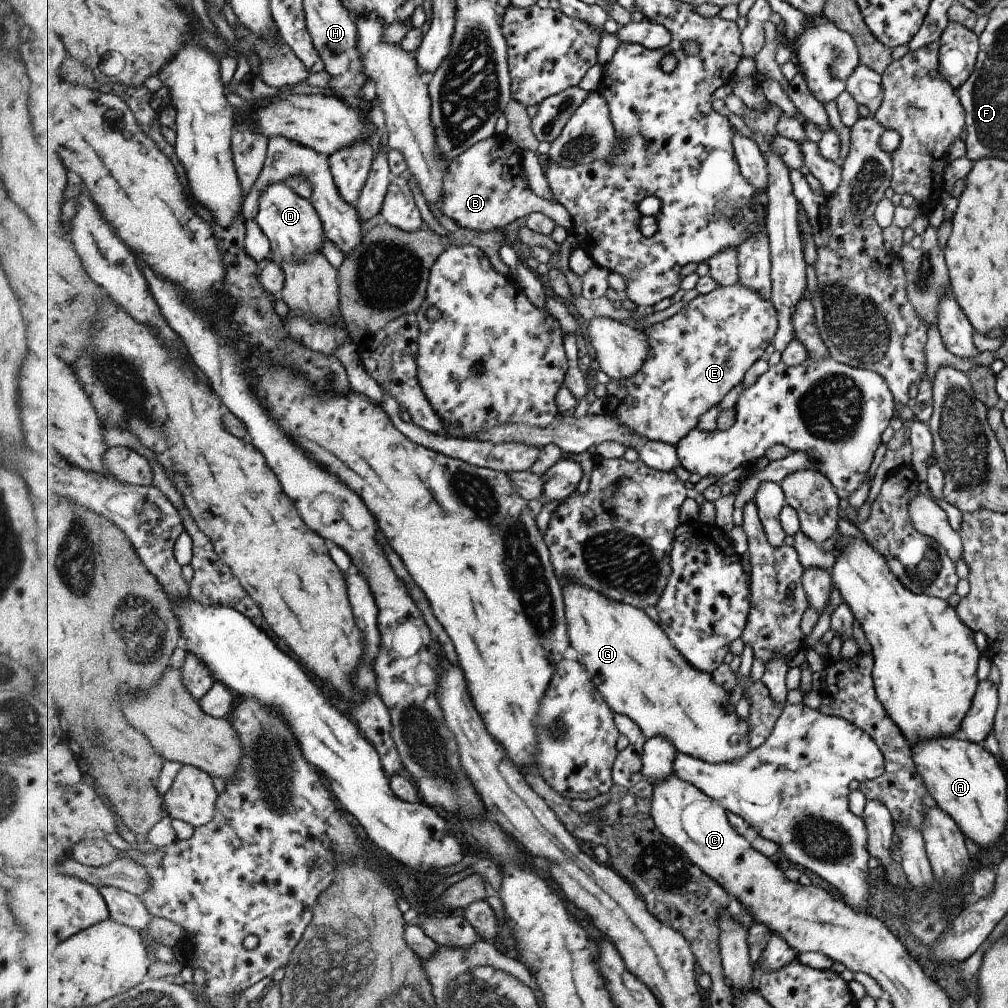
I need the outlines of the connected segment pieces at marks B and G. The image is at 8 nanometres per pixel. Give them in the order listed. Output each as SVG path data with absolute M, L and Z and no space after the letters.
M507 133L496 134L489 140L476 144L460 158L456 158L450 165L450 172L446 176L446 198L444 199L444 213L453 219L460 227L480 230L483 232L503 231L516 220L526 217L532 212L540 212L552 218L557 225L574 232L575 225L570 210L559 201L546 200L538 196L530 187L529 180L524 178L527 175L524 162L525 151L508 136Z
M581 581L563 583L573 648L578 651L579 661L586 666L594 684L616 713L627 715L638 722L649 738L669 737L677 745L680 754L685 753L711 764L742 760L750 755L753 750L750 744L750 722L742 720L737 713L732 693L718 685L713 674L694 668L673 644L660 623L652 620L642 608L612 600L610 596Z

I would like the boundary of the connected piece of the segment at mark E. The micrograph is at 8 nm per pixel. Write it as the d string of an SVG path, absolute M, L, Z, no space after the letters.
M744 282L734 286L719 287L714 292L700 295L690 305L668 320L650 327L638 327L650 338L650 356L644 362L644 368L638 374L610 382L606 398L606 415L616 416L634 432L652 442L662 442L679 447L686 436L699 427L700 420L712 408L720 406L720 402L738 386L744 384L746 376L754 364L762 359L766 350L774 346L774 340L781 327L777 306L772 300L766 300L762 292L756 292Z

